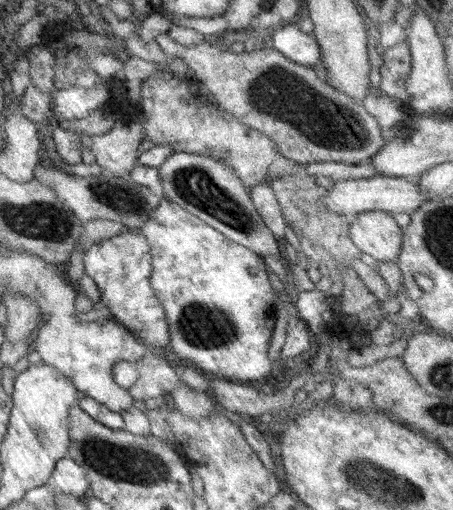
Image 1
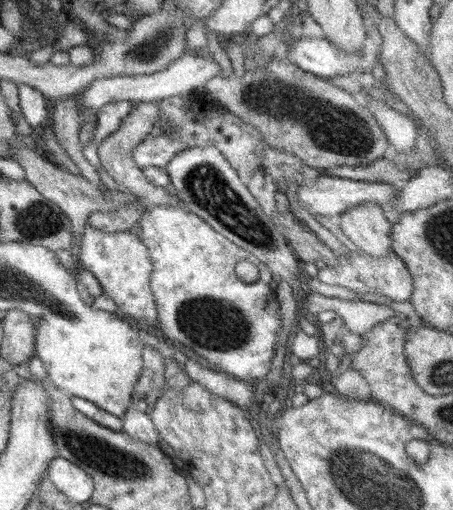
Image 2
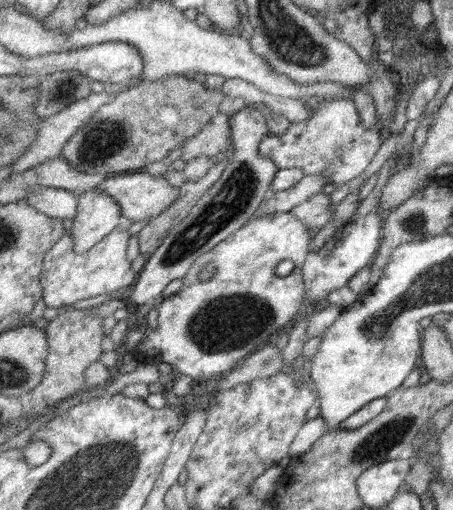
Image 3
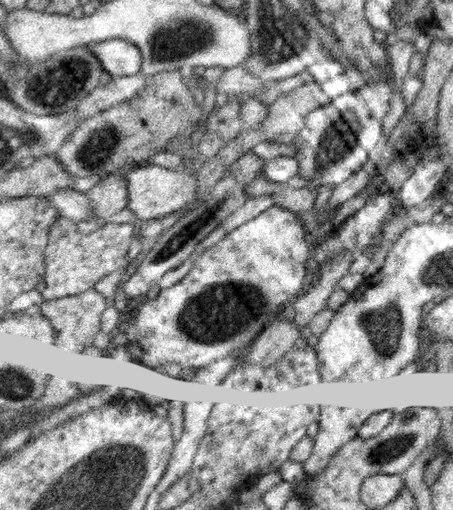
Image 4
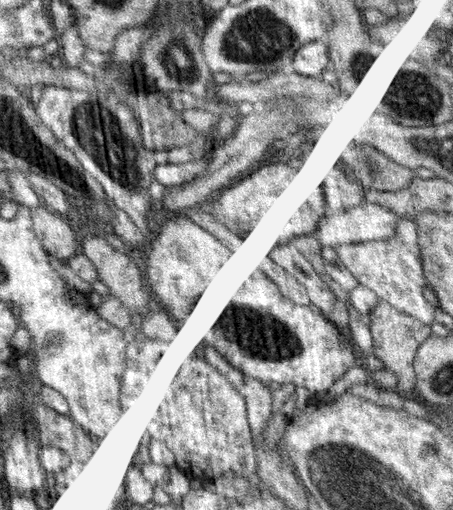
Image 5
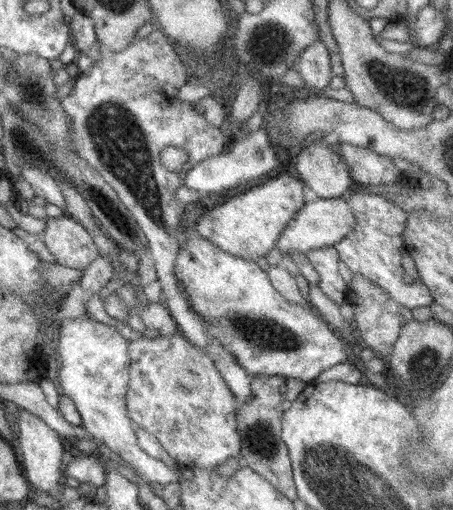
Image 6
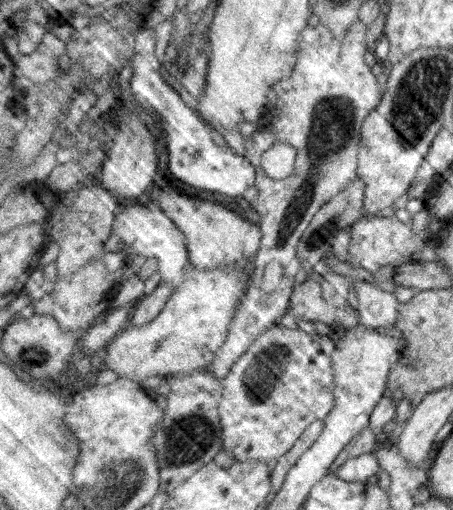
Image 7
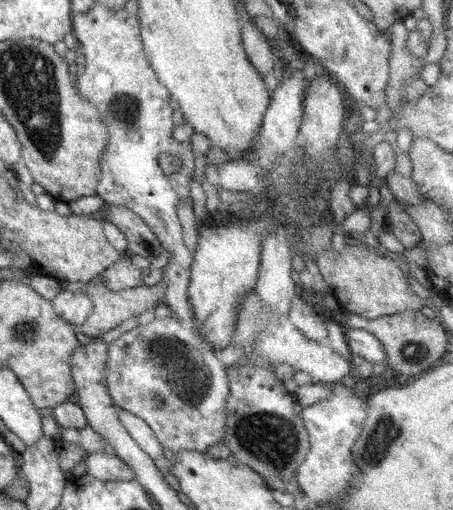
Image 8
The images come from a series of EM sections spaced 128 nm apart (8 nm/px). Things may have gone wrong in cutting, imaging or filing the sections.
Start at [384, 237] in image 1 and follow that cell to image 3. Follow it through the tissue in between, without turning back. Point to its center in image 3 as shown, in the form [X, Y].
[97, 215]

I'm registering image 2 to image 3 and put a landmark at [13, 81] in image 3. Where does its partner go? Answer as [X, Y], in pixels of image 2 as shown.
[439, 81]

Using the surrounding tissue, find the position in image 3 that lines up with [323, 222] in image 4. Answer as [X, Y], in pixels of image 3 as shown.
[322, 232]

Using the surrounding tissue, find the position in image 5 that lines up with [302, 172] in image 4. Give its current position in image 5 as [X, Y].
[141, 176]

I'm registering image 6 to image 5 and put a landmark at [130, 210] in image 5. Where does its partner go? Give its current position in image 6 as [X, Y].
[141, 217]

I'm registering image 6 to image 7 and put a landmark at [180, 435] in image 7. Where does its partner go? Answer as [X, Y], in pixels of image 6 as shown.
[272, 435]

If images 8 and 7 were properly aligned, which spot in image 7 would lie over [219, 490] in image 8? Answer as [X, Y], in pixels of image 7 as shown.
[233, 490]

